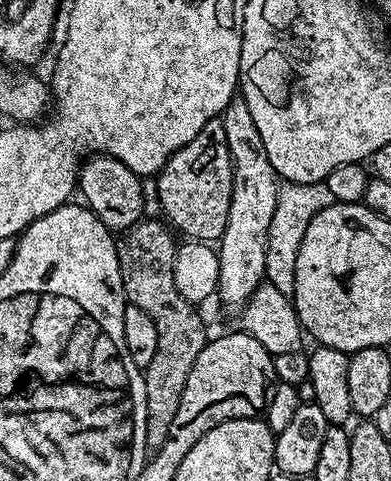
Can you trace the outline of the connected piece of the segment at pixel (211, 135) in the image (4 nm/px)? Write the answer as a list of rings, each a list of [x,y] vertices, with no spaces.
[[[221,120],[204,123],[204,131],[200,131],[192,143],[173,153],[157,174],[156,184],[165,220],[179,234],[182,232],[183,238],[207,243],[221,241],[228,223],[228,207],[232,203],[233,178],[234,164]]]

